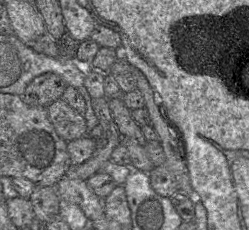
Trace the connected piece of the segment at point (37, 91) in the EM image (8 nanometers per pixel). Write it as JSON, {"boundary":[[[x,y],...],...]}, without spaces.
{"boundary":[[[47,72],[35,77],[26,87],[21,98],[29,106],[47,107],[60,99],[67,84],[56,73]]]}

